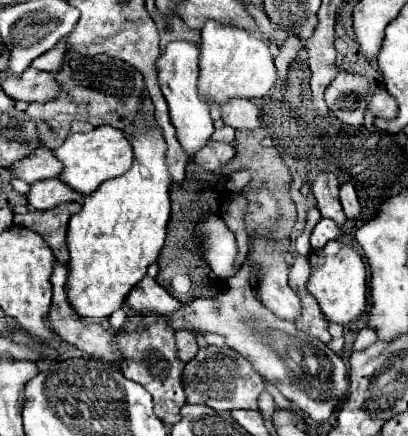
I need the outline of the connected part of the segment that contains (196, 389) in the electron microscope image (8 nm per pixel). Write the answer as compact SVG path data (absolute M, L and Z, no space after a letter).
M205 347L199 349L197 357L185 365L183 387L187 403L203 403L223 411L257 409L257 399L263 391L263 377L237 351L229 347Z

